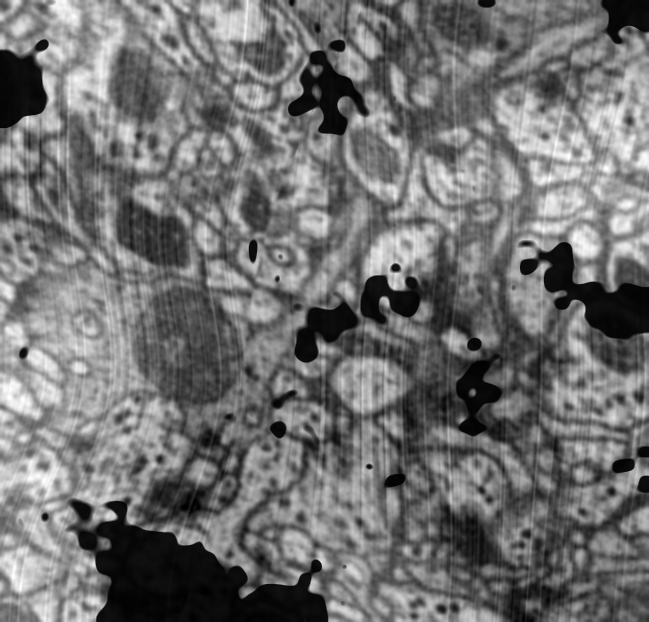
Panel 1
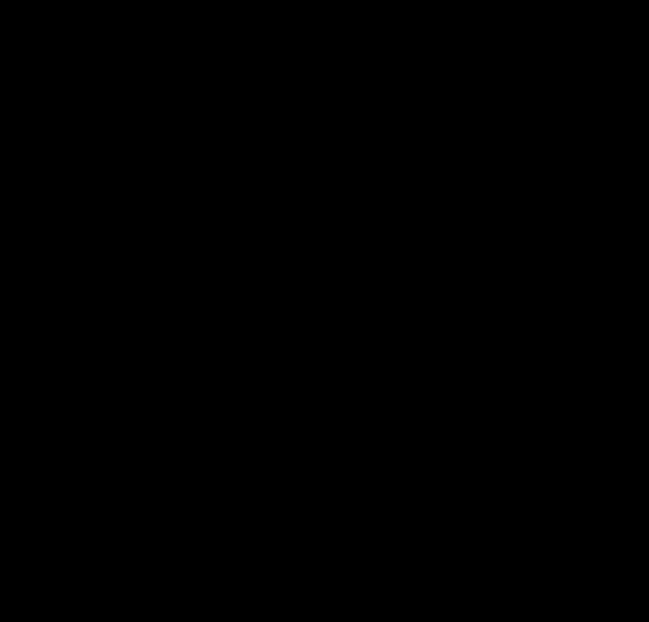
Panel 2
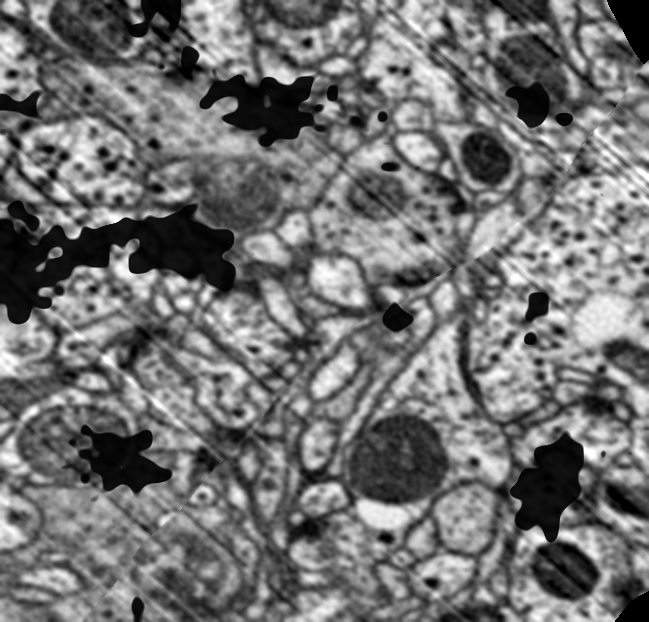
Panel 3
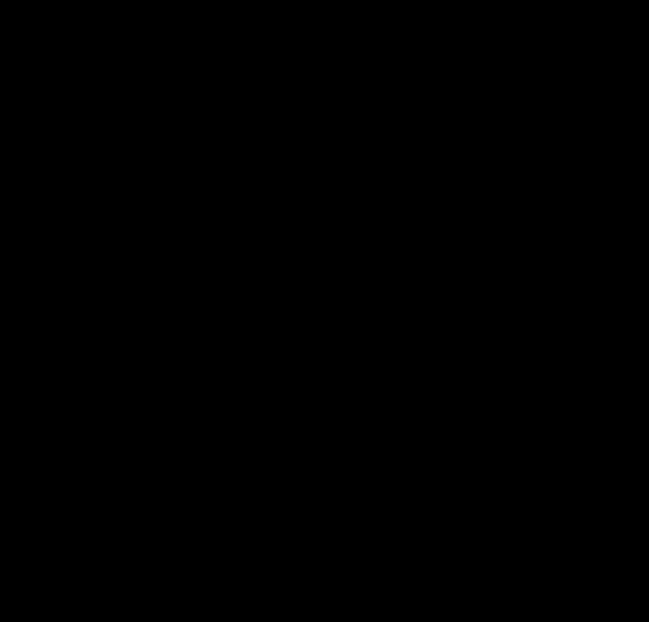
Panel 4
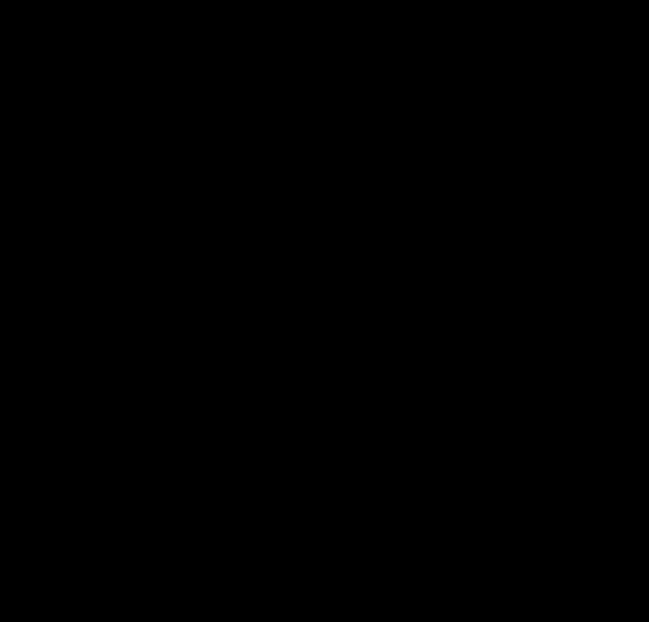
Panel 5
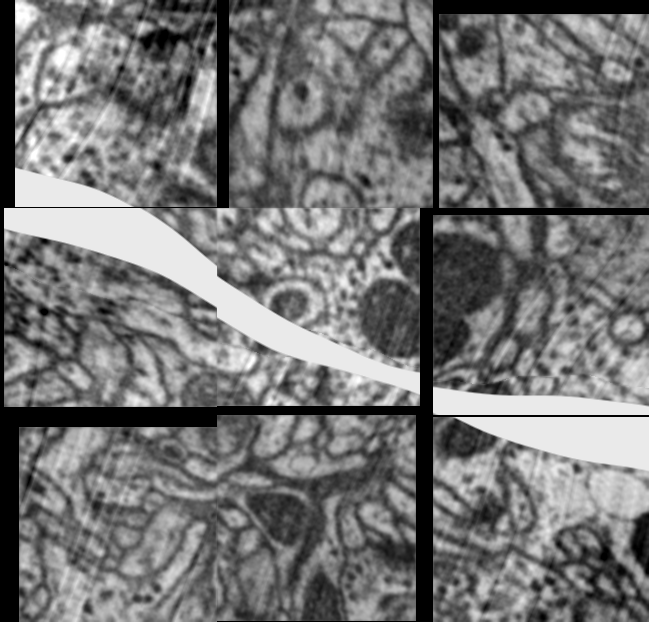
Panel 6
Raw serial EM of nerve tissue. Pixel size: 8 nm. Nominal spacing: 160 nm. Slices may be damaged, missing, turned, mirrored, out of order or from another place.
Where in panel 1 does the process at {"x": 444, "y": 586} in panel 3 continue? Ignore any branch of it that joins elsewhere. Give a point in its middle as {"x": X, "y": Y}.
{"x": 584, "y": 241}

